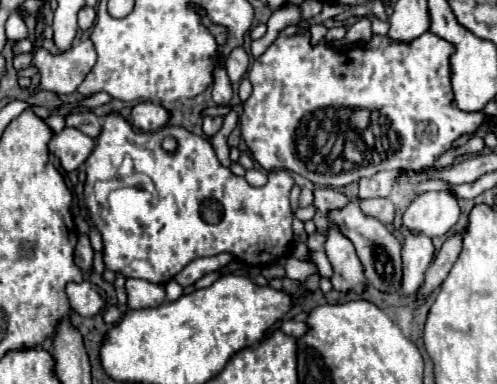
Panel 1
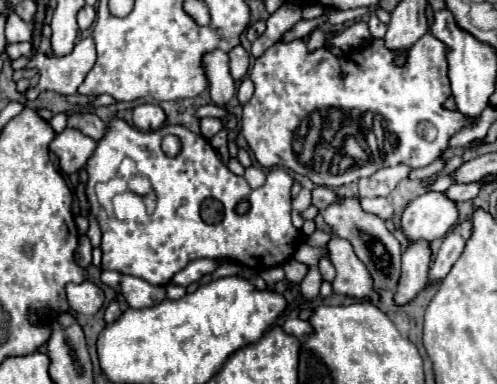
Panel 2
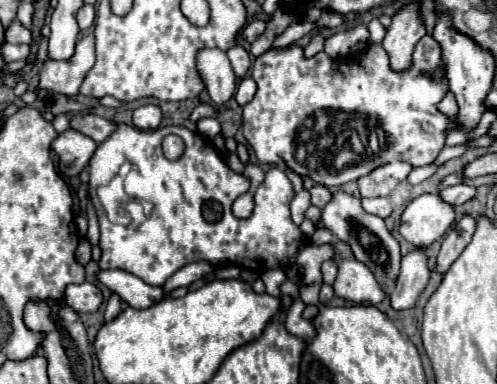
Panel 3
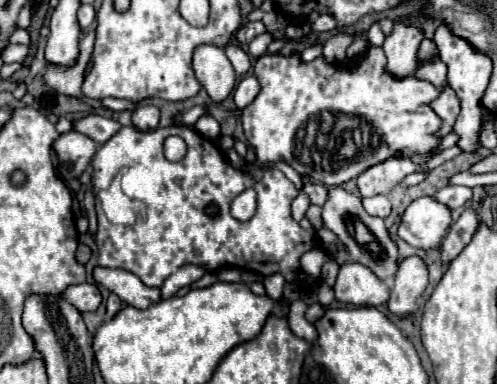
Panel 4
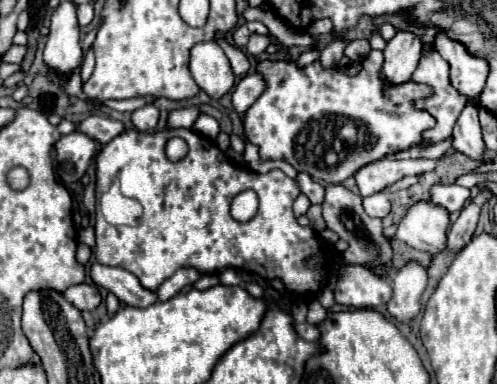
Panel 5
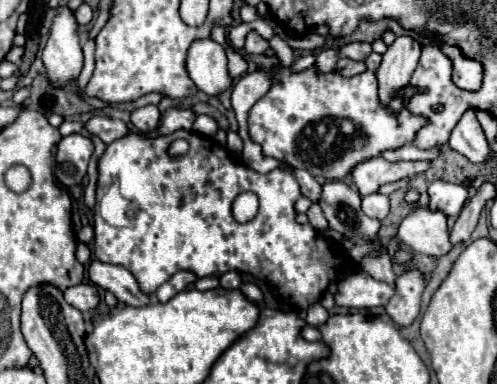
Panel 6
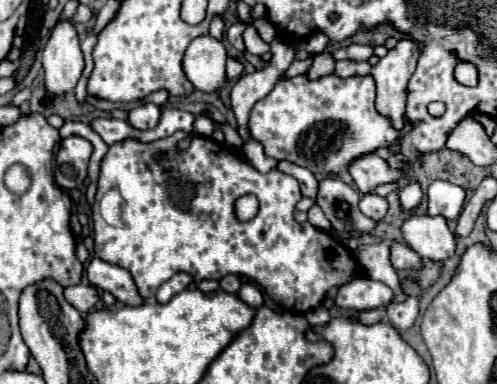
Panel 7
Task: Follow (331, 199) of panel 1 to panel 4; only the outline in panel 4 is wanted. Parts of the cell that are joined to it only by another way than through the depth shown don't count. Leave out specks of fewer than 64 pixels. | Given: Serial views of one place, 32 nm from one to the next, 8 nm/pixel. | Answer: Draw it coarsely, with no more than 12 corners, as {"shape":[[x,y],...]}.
{"shape":[[302,178],[302,190],[310,202],[324,206],[328,196],[326,186]]}

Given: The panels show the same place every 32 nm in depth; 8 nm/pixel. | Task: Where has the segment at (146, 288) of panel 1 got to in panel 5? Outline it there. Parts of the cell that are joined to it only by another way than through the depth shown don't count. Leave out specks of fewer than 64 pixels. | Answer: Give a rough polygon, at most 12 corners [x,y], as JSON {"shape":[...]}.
{"shape":[[94,262],[90,278],[128,306],[146,308],[156,292],[120,266]]}

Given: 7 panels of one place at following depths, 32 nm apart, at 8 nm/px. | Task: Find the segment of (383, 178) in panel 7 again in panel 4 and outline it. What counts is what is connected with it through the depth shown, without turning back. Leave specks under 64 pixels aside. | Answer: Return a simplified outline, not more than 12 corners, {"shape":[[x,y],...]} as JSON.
{"shape":[[458,148],[420,164],[390,158],[356,178],[362,196],[388,194],[408,174],[434,170]]}

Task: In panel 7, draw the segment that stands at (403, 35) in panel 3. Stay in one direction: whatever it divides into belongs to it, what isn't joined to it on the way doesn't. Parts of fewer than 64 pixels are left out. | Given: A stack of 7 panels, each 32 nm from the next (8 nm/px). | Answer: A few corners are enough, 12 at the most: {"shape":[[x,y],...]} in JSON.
{"shape":[[400,40],[378,64],[336,62],[336,76],[372,76],[376,112],[402,132],[414,40]]}

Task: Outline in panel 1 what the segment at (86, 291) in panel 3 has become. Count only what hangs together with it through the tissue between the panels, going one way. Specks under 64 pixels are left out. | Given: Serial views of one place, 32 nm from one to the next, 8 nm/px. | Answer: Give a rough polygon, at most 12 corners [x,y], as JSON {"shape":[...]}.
{"shape":[[90,280],[68,284],[70,308],[96,316],[106,304],[104,290]]}

